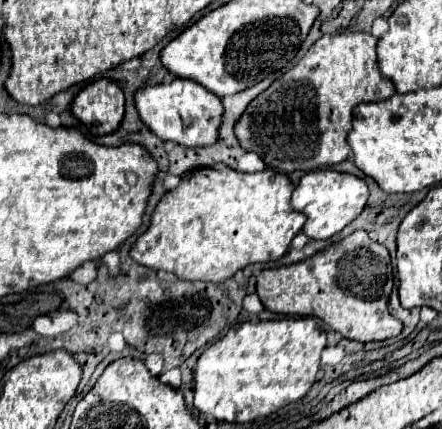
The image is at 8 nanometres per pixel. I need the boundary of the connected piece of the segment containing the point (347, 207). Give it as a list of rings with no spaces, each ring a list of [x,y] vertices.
[[[314,170],[300,178],[292,192],[292,208],[296,212],[302,212],[306,216],[306,224],[302,226],[302,232],[312,240],[328,240],[330,236],[338,234],[344,226],[348,226],[352,220],[360,216],[368,200],[368,186],[364,180],[342,174],[336,170]]]

